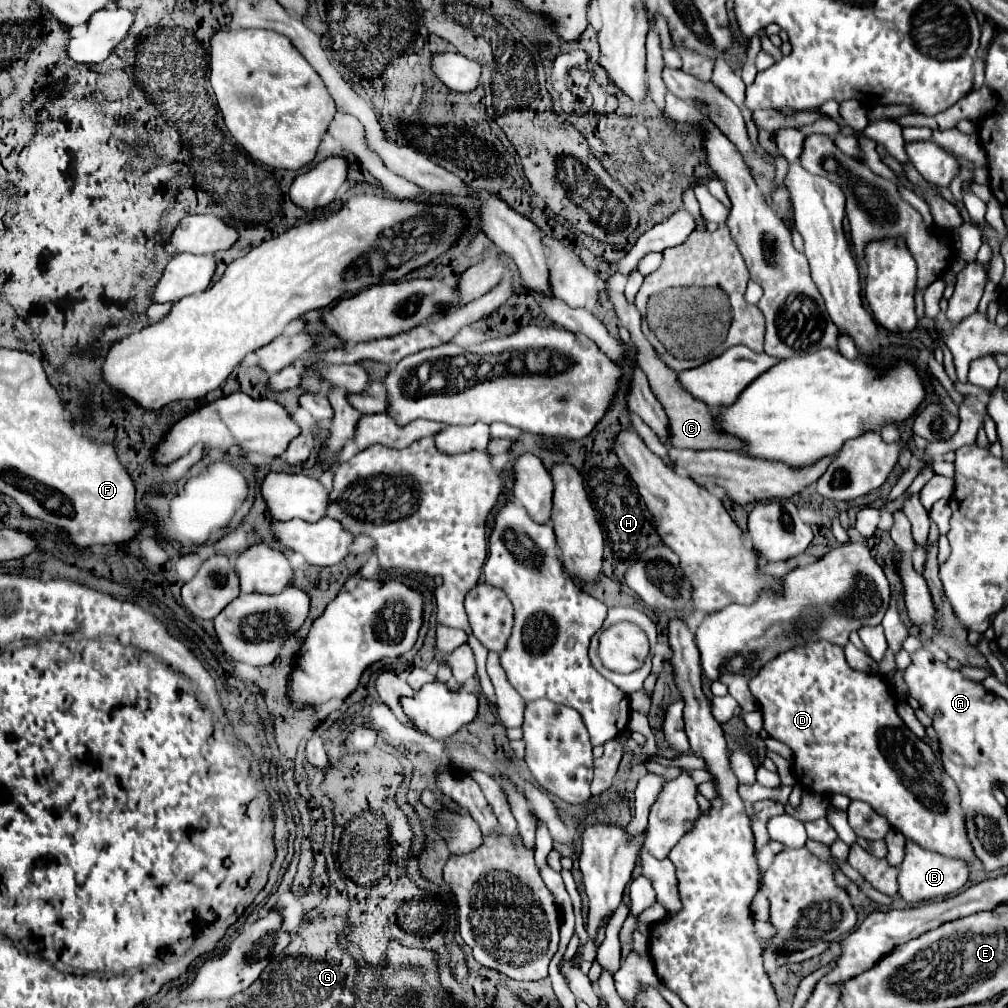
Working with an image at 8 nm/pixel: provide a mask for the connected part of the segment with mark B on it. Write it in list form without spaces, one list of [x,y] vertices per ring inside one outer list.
[[[907,841],[907,853],[899,869],[899,895],[909,905],[919,905],[931,899],[945,899],[951,893],[959,891],[969,879],[969,869],[959,859],[947,859],[939,853],[925,851],[919,845]]]

